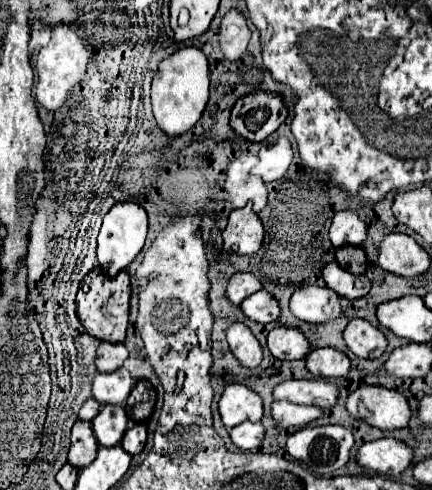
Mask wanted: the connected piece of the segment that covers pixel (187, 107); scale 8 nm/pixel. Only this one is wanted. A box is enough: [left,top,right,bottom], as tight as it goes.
[152,48,208,138]

